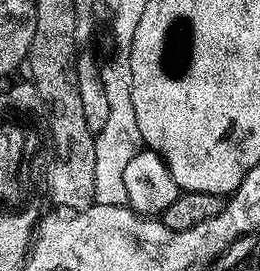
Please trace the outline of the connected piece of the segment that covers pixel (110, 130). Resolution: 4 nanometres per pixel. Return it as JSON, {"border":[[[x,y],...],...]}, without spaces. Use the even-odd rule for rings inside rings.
{"border":[[[127,64],[104,65],[102,69],[104,86],[106,87],[106,99],[108,100],[108,114],[106,115],[106,127],[95,134],[94,143],[94,195],[97,205],[127,205],[126,199],[126,163],[134,159],[134,155],[140,152],[142,142],[138,131],[138,119],[134,119],[134,103],[132,102],[132,86]]]}

